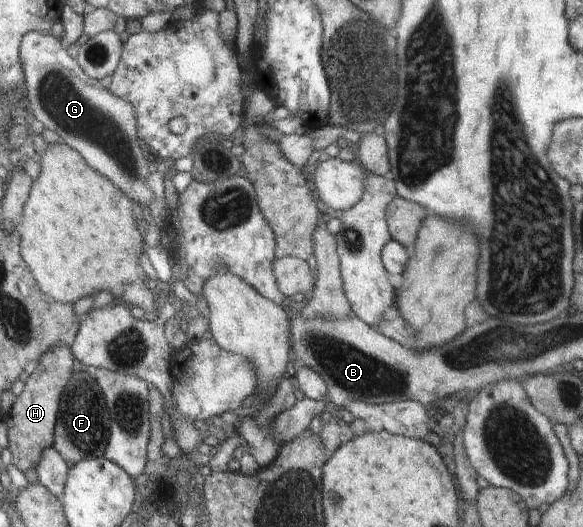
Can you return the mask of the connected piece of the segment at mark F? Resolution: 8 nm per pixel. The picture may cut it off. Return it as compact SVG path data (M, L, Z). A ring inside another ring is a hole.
M80 371L76 377L72 377L72 385L64 389L64 397L60 397L58 423L55 425L56 445L53 446L69 467L82 460L104 456L110 443L110 410L107 408L106 395L100 389L102 387L94 377L90 377L86 371Z

